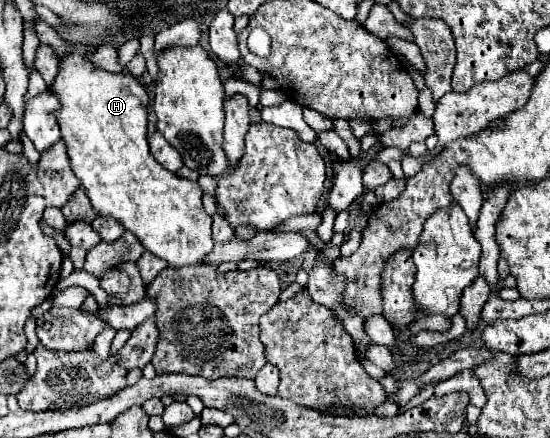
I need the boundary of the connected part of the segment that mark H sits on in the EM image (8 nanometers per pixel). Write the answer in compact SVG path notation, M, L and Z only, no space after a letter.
M76 43L62 59L58 67L56 79L48 85L48 89L58 97L60 109L54 113L62 131L62 139L68 147L70 167L80 179L80 185L86 191L94 211L102 217L112 217L122 223L128 231L132 231L142 245L152 251L156 257L168 261L170 267L184 265L200 265L202 257L210 253L212 241L212 219L202 209L202 189L196 181L180 179L168 169L162 169L158 161L154 161L148 141L146 141L146 115L148 115L148 93L144 85L132 77L130 73L108 73L98 69L88 55L92 55L96 47Z

